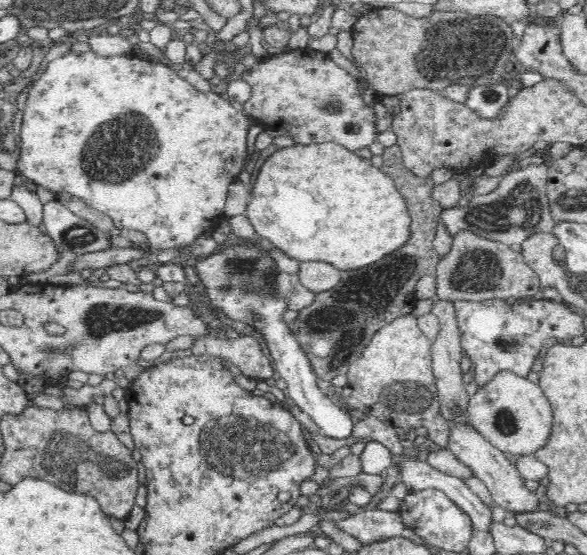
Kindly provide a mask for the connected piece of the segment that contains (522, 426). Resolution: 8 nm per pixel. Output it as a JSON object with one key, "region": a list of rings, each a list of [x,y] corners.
{"region":[[[498,369],[487,381],[477,385],[476,392],[467,395],[465,412],[480,434],[510,456],[533,454],[534,449],[545,443],[551,423],[551,410],[541,386],[512,369]]]}

